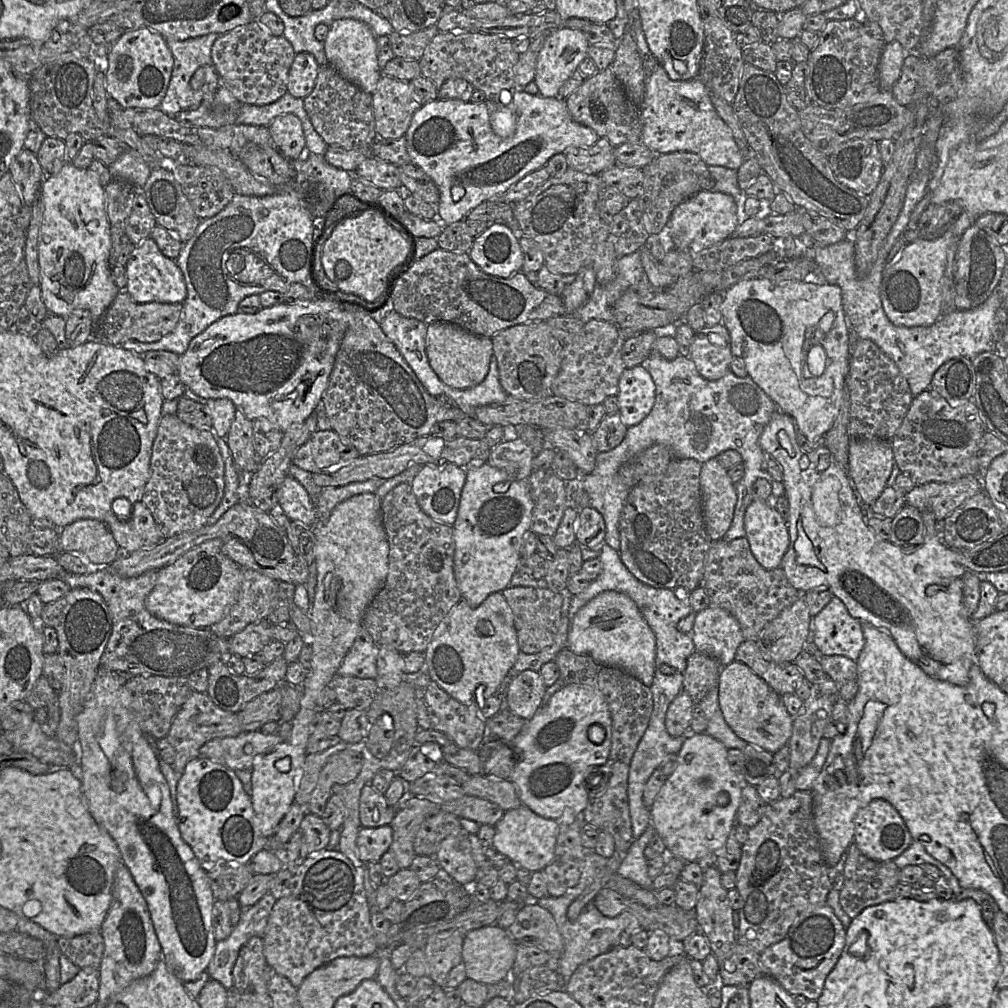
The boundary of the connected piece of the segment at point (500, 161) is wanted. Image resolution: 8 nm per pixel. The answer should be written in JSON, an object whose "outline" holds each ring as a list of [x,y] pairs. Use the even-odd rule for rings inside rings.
{"outline":[[[516,88],[512,101],[505,106],[512,111],[516,120],[515,132],[507,138],[499,137],[493,132],[489,110],[484,101],[472,103],[436,99],[422,105],[412,117],[404,136],[407,151],[411,163],[422,169],[437,186],[440,194],[438,213],[446,225],[465,219],[468,212],[482,202],[500,198],[527,174],[544,167],[553,155],[562,153],[570,147],[590,147],[599,139],[592,128],[572,119],[563,98],[546,98],[539,93],[532,95],[523,91],[523,88]],[[454,185],[462,185],[465,189],[465,194],[459,201],[454,201],[452,198],[451,190]]]}

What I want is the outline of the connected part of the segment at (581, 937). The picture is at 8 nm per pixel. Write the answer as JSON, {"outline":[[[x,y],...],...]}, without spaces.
{"outline":[[[586,850],[578,883],[560,897],[546,896],[536,901],[536,904],[552,914],[564,939],[564,949],[561,953],[557,972],[563,976],[567,983],[580,964],[604,954],[616,946],[626,947],[630,945],[632,934],[638,930],[643,930],[637,918],[630,912],[622,912],[614,918],[609,918],[596,908],[593,900],[586,905],[577,919],[570,921],[567,918],[570,904],[593,882],[595,874],[606,865],[607,860],[594,850]]]}

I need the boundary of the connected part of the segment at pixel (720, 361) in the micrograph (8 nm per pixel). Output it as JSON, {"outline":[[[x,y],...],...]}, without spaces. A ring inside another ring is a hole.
{"outline":[[[722,324],[705,326],[695,331],[689,358],[694,362],[699,374],[709,380],[716,381],[730,371],[730,364],[734,358],[731,351],[731,338],[727,328]],[[711,332],[719,333],[726,339],[723,347],[715,346],[708,340]]]}

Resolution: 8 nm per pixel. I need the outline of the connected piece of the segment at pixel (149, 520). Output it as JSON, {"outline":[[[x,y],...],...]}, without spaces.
{"outline":[[[141,500],[132,504],[129,519],[121,520],[119,516],[112,514],[105,517],[104,523],[120,547],[120,553],[152,547],[164,539],[161,528]]]}

